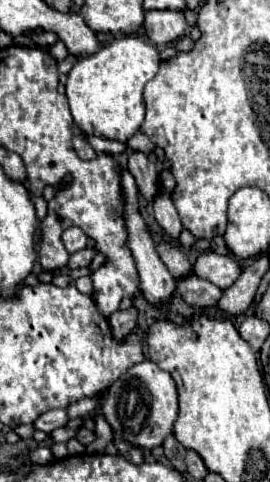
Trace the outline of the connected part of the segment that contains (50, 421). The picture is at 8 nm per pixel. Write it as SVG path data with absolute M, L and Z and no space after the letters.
M55 409L55 411L47 411L43 415L39 415L39 419L35 419L33 427L41 429L45 433L51 433L57 427L63 427L67 423L67 411L65 409Z

